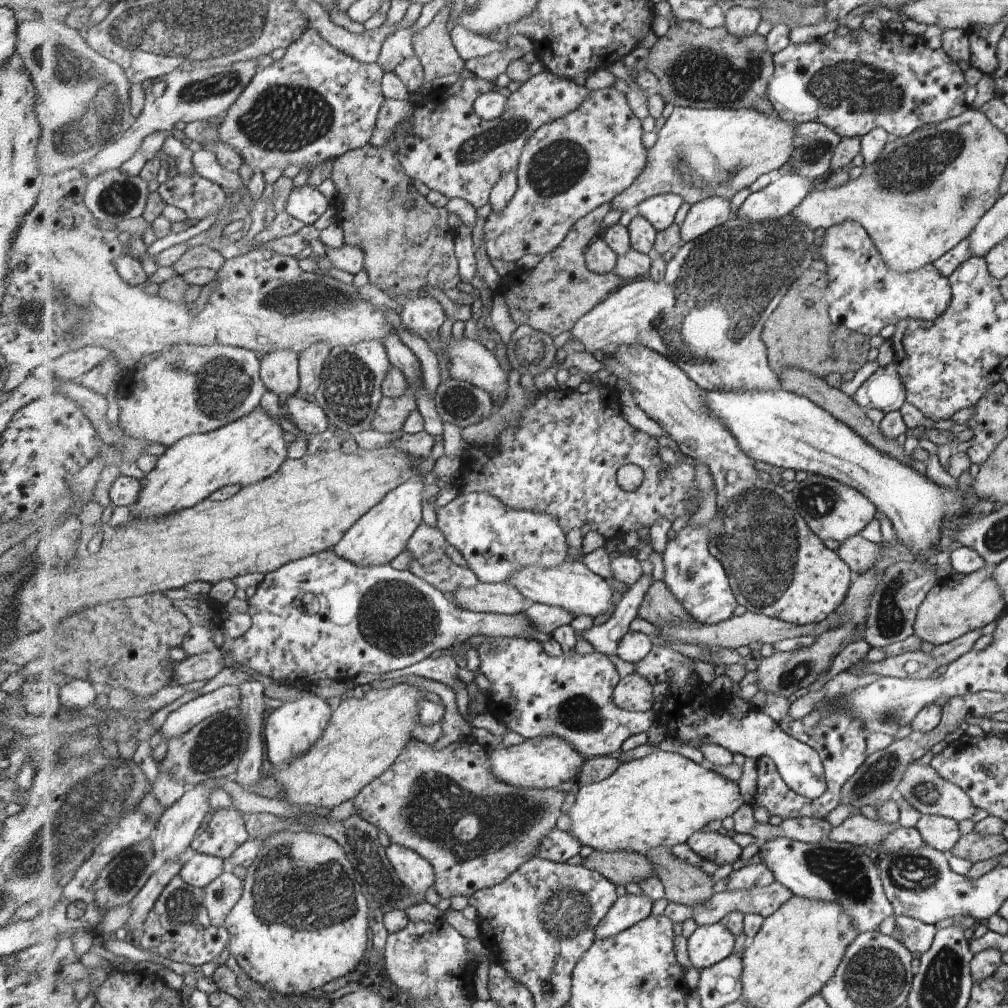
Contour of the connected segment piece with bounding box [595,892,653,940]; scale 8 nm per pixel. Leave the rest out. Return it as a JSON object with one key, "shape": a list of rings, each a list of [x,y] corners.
{"shape":[[[625,892],[617,899],[614,907],[605,916],[605,920],[599,924],[595,939],[605,940],[605,938],[611,938],[611,936],[631,928],[637,922],[641,922],[651,915],[651,908],[653,908],[653,900],[644,892],[642,895]]]}

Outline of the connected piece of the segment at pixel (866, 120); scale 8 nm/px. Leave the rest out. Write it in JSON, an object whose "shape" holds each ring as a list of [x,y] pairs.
{"shape":[[[859,27],[858,29],[849,32],[845,37],[837,36],[834,39],[826,42],[822,38],[807,43],[795,44],[791,43],[785,50],[778,52],[774,55],[775,61],[775,74],[774,78],[770,80],[770,86],[768,87],[768,95],[770,101],[774,104],[778,115],[785,120],[794,124],[801,124],[809,121],[819,121],[825,124],[837,132],[839,136],[843,138],[857,138],[864,137],[875,128],[883,127],[889,134],[897,136],[897,138],[905,136],[915,129],[922,127],[923,125],[933,125],[934,123],[943,122],[950,118],[959,116],[961,112],[965,112],[970,108],[970,105],[965,104],[964,96],[966,90],[965,80],[963,80],[962,72],[957,67],[957,64],[951,62],[951,58],[943,52],[941,47],[929,48],[926,45],[926,41],[917,35],[908,35],[903,30],[884,30],[878,34],[871,34],[869,30]]]}

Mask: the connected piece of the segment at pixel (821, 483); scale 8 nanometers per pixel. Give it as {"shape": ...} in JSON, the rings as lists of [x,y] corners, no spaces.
{"shape":[[[809,474],[793,490],[798,511],[804,516],[811,530],[822,540],[831,538],[839,543],[863,532],[878,516],[878,508],[859,489],[851,488],[838,480],[821,475]]]}

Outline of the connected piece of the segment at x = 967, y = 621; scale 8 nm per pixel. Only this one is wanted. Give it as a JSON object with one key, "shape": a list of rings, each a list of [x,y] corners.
{"shape":[[[993,565],[981,566],[971,574],[950,572],[949,575],[936,581],[927,592],[923,602],[917,608],[913,623],[913,633],[917,638],[933,645],[941,645],[966,632],[981,629],[997,619],[1007,609],[1006,600],[998,582],[994,580]]]}

